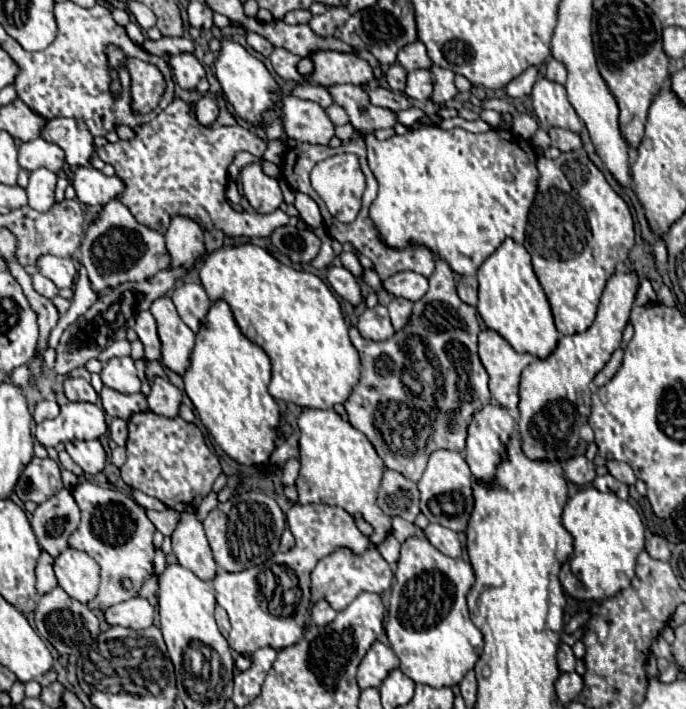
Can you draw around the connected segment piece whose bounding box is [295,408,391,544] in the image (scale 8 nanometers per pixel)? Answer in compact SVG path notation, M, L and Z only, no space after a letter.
M307 408L297 420L299 424L299 450L301 450L301 470L295 480L299 492L299 504L327 504L327 506L341 506L349 514L363 514L363 518L375 528L375 534L369 538L373 544L383 540L391 532L391 518L377 508L377 488L383 476L383 464L377 456L373 444L369 444L363 432L357 432L347 420L343 420L335 410L313 410Z

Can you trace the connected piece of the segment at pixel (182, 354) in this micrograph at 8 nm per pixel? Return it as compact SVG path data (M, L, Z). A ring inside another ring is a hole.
M167 296L153 300L149 312L157 320L157 332L163 346L161 362L177 374L185 372L185 364L189 364L189 352L193 350L195 334L181 322L173 300Z

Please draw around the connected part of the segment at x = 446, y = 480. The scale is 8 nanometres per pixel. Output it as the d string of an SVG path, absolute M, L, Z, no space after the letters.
M435 450L429 456L427 468L417 482L421 492L421 512L429 518L429 522L437 522L445 528L451 528L453 532L463 532L467 528L467 520L473 510L473 496L471 496L471 484L473 474L465 462L465 458L459 452L453 450Z

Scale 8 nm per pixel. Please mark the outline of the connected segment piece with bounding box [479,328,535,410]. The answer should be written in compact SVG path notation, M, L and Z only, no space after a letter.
M483 330L479 334L479 358L489 374L489 390L491 396L497 404L501 404L503 408L511 408L515 410L519 404L519 380L521 380L521 372L525 366L529 366L533 362L535 356L531 354L519 354L517 350L513 350L513 346L501 338L495 330Z

